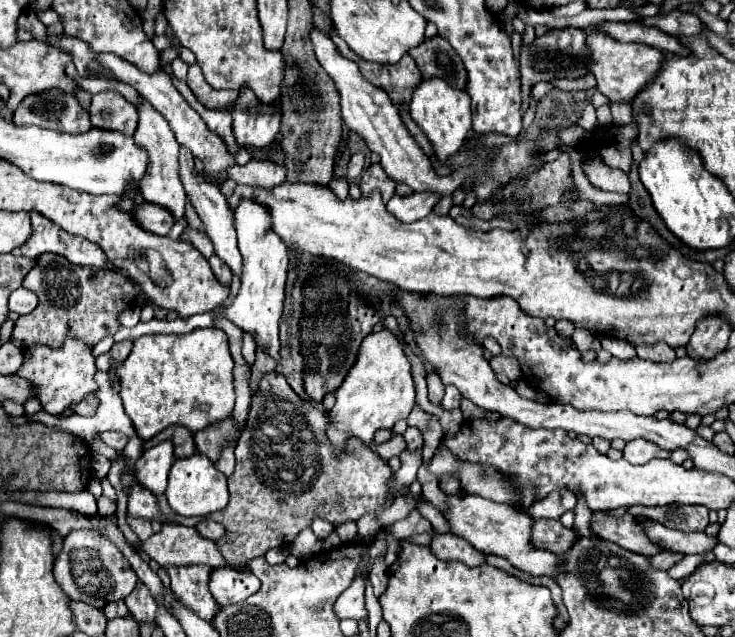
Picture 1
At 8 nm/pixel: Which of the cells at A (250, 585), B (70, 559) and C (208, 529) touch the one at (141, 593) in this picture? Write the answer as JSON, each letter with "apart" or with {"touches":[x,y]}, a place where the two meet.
{"A":"apart","B":{"touches":[131,590]},"C":"apart"}

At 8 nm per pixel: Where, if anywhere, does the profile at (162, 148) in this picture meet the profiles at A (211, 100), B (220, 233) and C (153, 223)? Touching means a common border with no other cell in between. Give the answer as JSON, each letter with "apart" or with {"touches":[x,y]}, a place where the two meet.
{"A":"apart","B":{"touches":[179,174]},"C":{"touches":[163,207]}}

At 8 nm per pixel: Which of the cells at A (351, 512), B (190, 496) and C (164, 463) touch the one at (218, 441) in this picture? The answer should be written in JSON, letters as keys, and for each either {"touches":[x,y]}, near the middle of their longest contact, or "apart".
{"A":{"touches":[239,436]},"B":{"touches":[206,456]},"C":"apart"}

